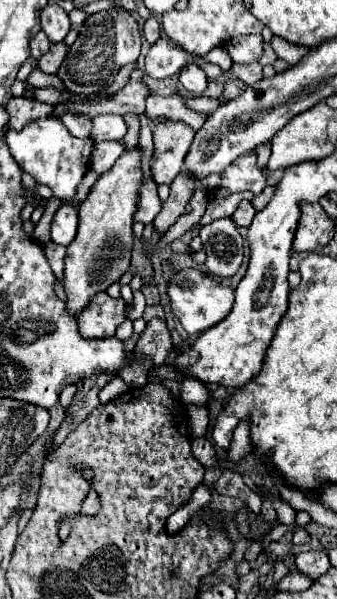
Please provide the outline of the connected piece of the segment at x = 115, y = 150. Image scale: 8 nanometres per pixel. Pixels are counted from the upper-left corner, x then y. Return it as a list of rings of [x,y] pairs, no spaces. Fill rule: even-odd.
[[[111,141],[95,143],[89,165],[97,173],[105,173],[105,171],[109,171],[115,165],[115,161],[123,155],[123,151],[125,151],[125,145],[119,143],[119,141],[115,141],[115,143],[111,143]]]

